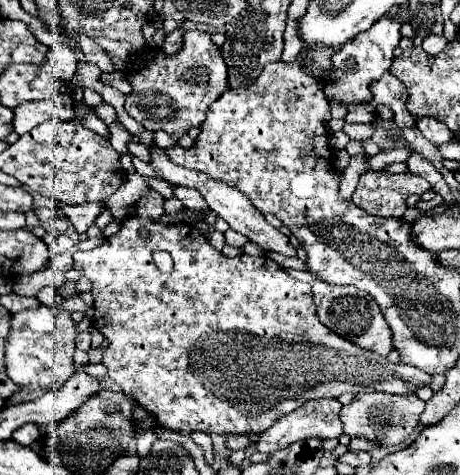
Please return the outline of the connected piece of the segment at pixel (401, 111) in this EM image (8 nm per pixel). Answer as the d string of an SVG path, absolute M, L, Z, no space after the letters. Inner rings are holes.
M387 71L387 75L383 75L381 79L375 79L375 83L371 83L371 93L373 93L373 103L375 105L387 105L395 113L393 121L395 121L397 129L415 125L413 117L409 115L409 111L405 107L407 87L395 75L391 75Z

